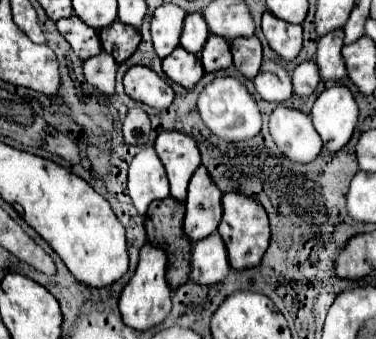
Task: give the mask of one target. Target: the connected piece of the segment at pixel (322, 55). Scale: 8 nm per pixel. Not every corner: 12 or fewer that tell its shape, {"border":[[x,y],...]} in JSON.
{"border":[[343,31],[317,43],[315,63],[323,81],[347,77],[341,57]]}

